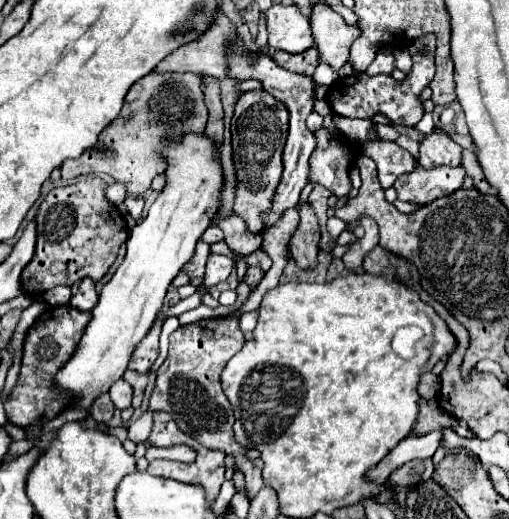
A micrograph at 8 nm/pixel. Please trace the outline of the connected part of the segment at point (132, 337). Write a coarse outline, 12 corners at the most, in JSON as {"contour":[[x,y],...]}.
{"contour":[[210,136],[162,148],[132,226],[56,386],[92,402],[128,368],[220,210]]}

